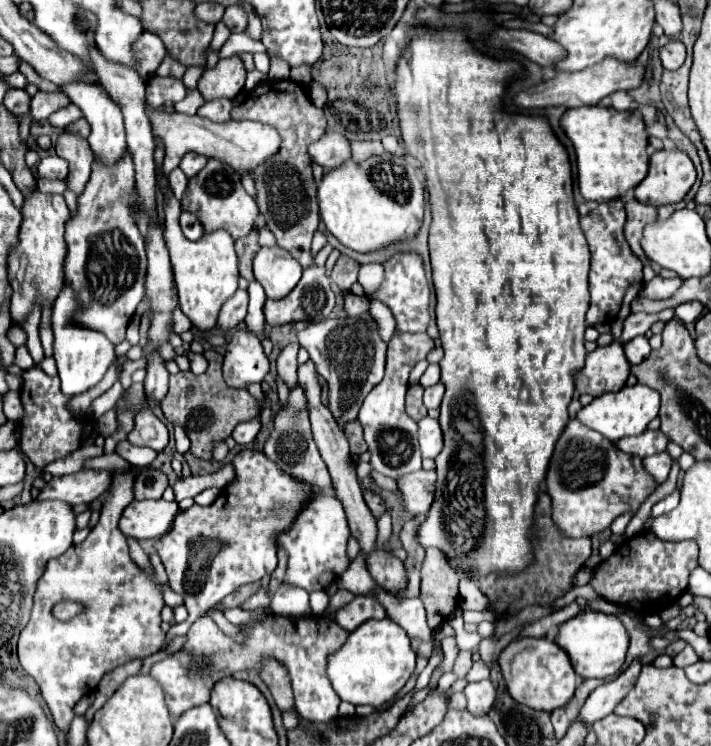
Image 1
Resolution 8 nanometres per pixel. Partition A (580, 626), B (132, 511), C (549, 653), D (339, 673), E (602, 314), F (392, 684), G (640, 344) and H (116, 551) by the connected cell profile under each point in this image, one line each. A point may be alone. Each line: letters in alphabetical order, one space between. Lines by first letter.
A
B
C
D F
E
G
H

